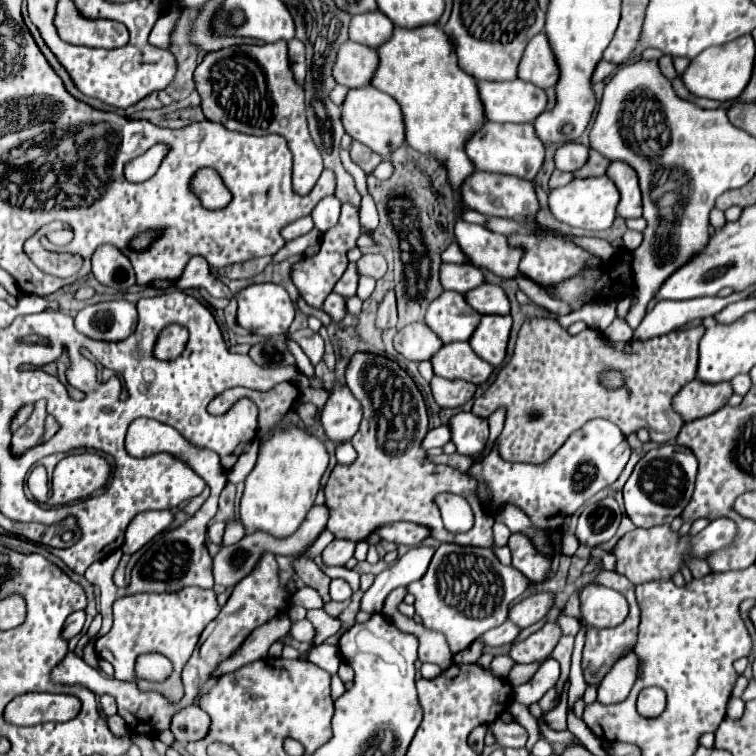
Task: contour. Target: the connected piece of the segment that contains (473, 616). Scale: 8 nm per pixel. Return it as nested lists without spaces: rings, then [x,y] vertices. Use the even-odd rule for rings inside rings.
[[[440,544],[428,572],[422,580],[406,586],[412,594],[416,614],[430,630],[442,632],[450,652],[468,648],[480,634],[500,626],[506,620],[510,604],[528,588],[528,578],[512,566],[504,566],[490,548],[472,548],[458,544]]]

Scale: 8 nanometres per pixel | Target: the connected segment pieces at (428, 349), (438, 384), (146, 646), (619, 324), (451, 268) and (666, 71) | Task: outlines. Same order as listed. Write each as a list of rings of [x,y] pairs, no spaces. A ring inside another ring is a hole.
[[[408,324],[394,336],[394,348],[414,362],[430,360],[440,346],[442,340],[438,340],[438,334],[434,334],[426,324]]]
[[[434,376],[430,382],[432,396],[440,408],[460,408],[468,400],[474,398],[476,384],[466,380],[446,380],[442,376]]]
[[[182,588],[178,592],[166,592],[166,594],[132,594],[132,596],[124,596],[124,598],[114,602],[114,626],[112,626],[112,630],[106,636],[102,636],[100,640],[96,640],[96,648],[102,648],[98,653],[99,657],[102,660],[108,660],[114,666],[114,670],[116,670],[114,676],[118,680],[130,680],[130,674],[134,672],[134,662],[136,662],[138,654],[160,652],[160,654],[168,656],[174,664],[172,676],[162,684],[142,680],[142,690],[162,692],[162,696],[170,698],[172,704],[174,704],[174,700],[182,700],[182,678],[180,678],[182,668],[188,662],[188,658],[192,656],[192,650],[194,650],[202,630],[218,616],[218,612],[220,612],[220,606],[216,602],[216,594],[212,590],[202,590],[202,588]]]
[[[616,318],[606,328],[608,340],[614,340],[614,342],[630,342],[632,340],[632,334],[634,334],[634,330],[628,326],[628,322],[626,320],[620,320],[620,318]]]
[[[442,264],[440,280],[442,280],[444,290],[454,290],[454,292],[460,292],[460,294],[466,294],[472,288],[478,288],[486,282],[482,270],[476,268],[476,266],[470,266],[470,264],[462,264],[462,266]]]
[[[662,56],[660,60],[658,60],[658,64],[660,64],[660,70],[662,70],[662,74],[664,76],[668,76],[668,80],[674,80],[678,74],[676,74],[676,70],[674,70],[674,64],[672,64],[672,56]]]

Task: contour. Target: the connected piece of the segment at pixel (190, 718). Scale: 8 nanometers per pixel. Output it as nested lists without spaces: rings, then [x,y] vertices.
[[[192,704],[172,718],[170,730],[182,744],[198,742],[210,730],[210,716],[206,716],[206,712],[198,708],[198,704]]]

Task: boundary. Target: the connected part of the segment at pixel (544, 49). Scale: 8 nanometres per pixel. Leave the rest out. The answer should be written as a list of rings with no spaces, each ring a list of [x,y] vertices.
[[[544,32],[528,42],[518,70],[522,80],[538,84],[544,90],[558,82],[558,62],[554,60],[554,52]]]

